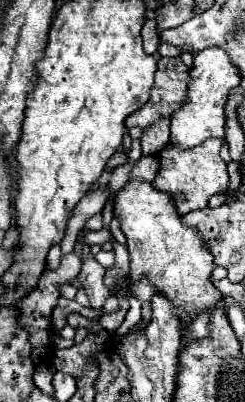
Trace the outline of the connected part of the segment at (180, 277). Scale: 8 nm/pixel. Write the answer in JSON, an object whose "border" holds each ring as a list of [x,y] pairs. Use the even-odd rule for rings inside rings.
{"border":[[[129,180],[121,190],[111,194],[111,204],[113,204],[113,216],[121,222],[121,230],[127,236],[127,248],[129,248],[129,260],[131,260],[131,278],[139,280],[141,276],[147,276],[159,292],[163,292],[177,310],[177,316],[185,322],[185,318],[193,316],[187,312],[187,308],[195,308],[197,312],[203,312],[211,308],[213,304],[221,302],[221,292],[209,282],[211,280],[211,270],[213,270],[213,256],[209,250],[203,246],[203,240],[197,232],[197,228],[191,228],[183,224],[181,214],[175,208],[175,196],[169,192],[161,192],[153,188],[151,182],[145,180]]]}

